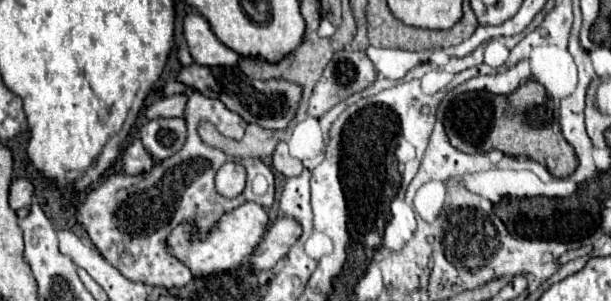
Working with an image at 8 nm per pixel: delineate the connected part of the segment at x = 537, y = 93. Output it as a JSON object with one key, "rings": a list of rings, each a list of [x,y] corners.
{"rings":[[[526,81],[510,95],[492,95],[486,91],[458,95],[446,107],[444,131],[452,147],[462,153],[498,149],[504,155],[526,155],[546,165],[554,177],[568,177],[578,167],[578,157],[572,145],[562,137],[558,109],[538,81]]]}

